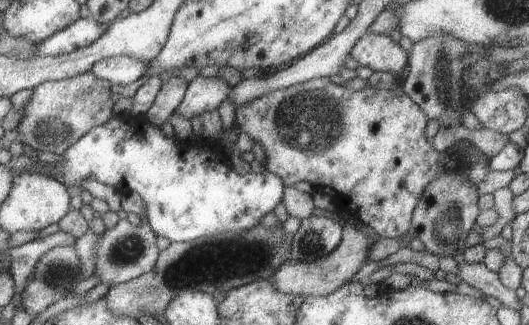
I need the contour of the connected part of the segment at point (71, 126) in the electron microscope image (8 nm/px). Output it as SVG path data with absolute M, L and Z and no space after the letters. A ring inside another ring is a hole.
M88 72L75 78L51 81L33 90L18 127L20 140L38 151L65 154L95 127L108 123L114 116L114 82Z

